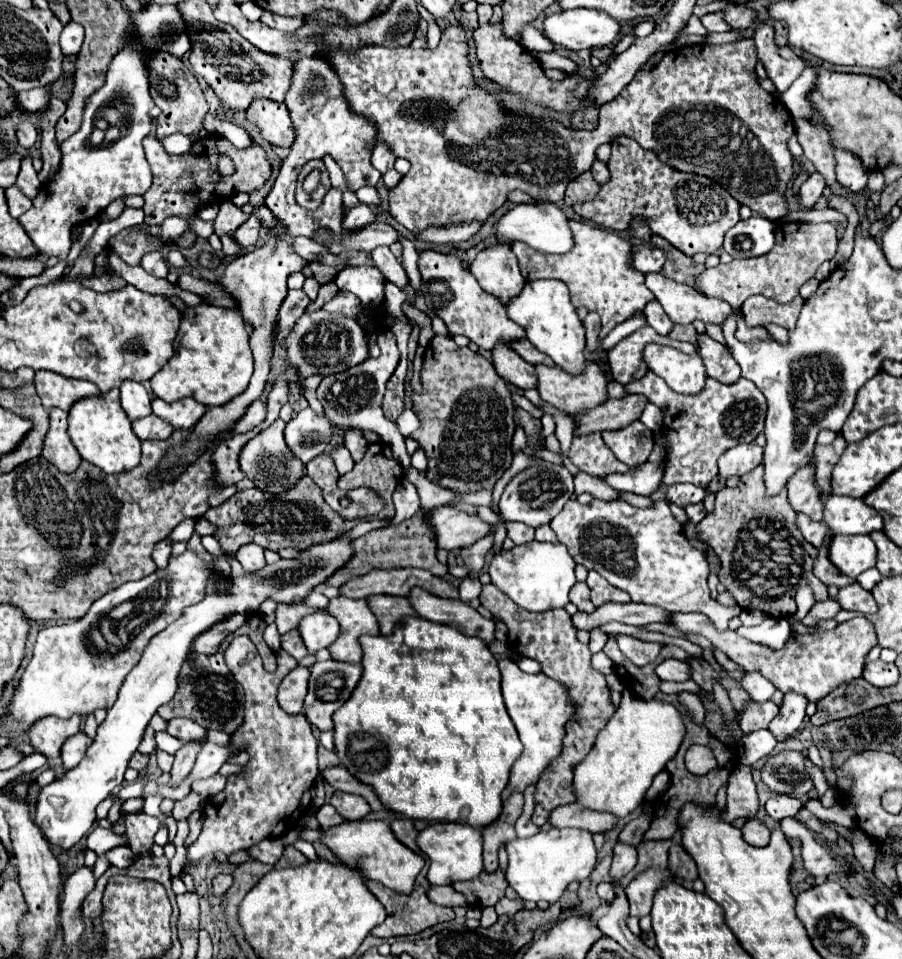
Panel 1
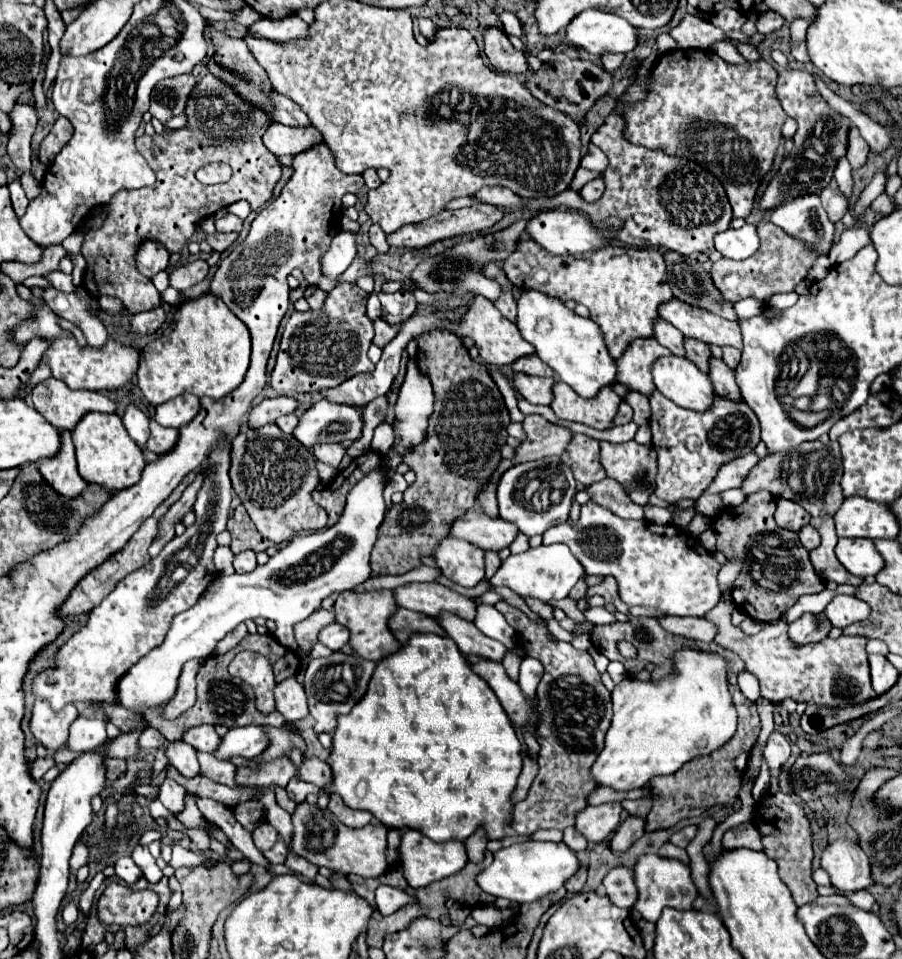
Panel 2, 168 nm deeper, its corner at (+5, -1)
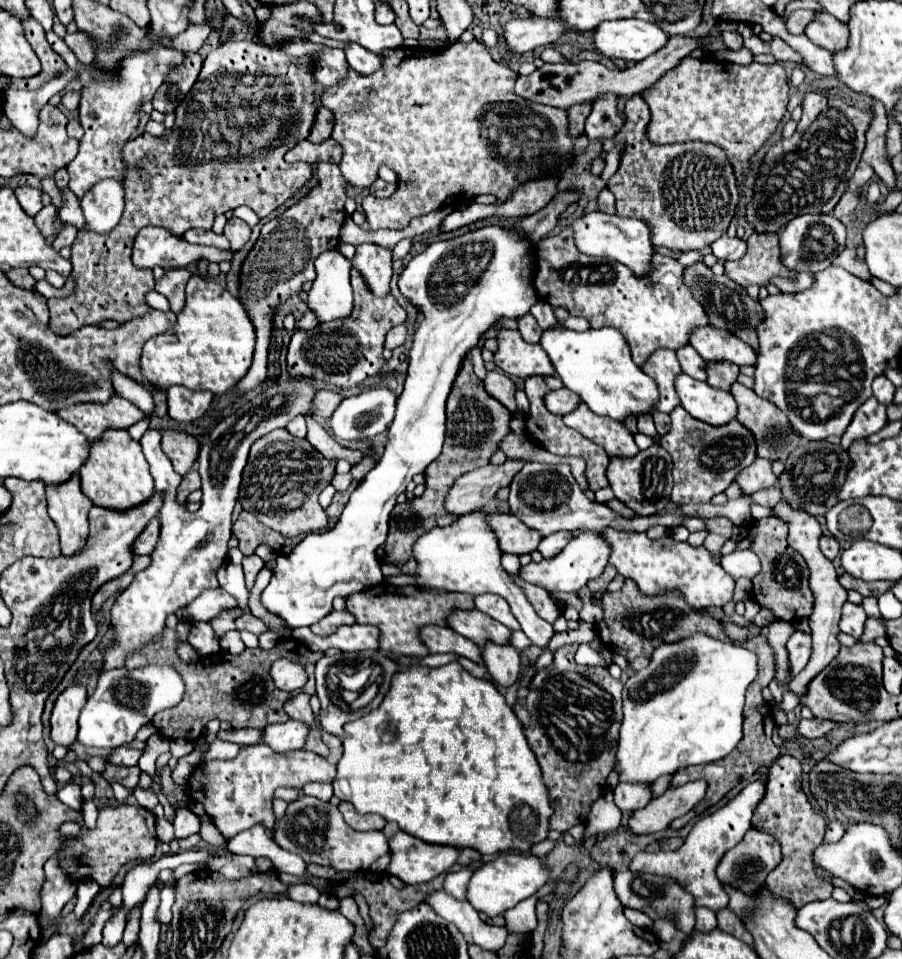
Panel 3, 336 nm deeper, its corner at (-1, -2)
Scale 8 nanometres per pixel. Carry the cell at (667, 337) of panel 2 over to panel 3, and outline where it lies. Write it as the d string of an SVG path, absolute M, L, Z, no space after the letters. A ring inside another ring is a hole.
M681 346L681 350L677 350L677 358L681 364L681 370L685 374L689 374L691 378L697 380L705 380L705 360L697 354L697 350L693 350L693 346Z

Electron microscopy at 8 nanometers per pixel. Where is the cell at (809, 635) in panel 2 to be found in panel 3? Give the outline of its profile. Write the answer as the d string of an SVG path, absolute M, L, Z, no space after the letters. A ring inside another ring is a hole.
M795 630L787 642L787 652L789 652L793 676L799 674L809 662L809 654L811 654L809 642L811 642L811 636L807 632L801 632L801 630Z

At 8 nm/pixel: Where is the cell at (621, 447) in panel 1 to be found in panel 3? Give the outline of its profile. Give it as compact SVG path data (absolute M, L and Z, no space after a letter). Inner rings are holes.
M653 444L647 450L641 450L633 458L611 458L609 468L607 468L607 480L617 500L625 502L637 514L649 516L663 510L665 504L669 502L669 494L673 488L671 470L673 470L671 456L661 446Z

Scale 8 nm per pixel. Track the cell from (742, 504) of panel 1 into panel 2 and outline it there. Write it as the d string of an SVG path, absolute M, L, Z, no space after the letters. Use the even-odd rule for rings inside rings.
M753 493L743 505L731 507L731 511L733 513L725 511L719 515L717 549L729 559L737 557L745 563L745 569L733 587L733 599L741 611L745 611L751 619L767 623L781 619L781 615L793 607L801 595L823 591L823 581L815 573L809 561L809 551L803 549L799 537L775 525L775 497L771 497L771 493Z

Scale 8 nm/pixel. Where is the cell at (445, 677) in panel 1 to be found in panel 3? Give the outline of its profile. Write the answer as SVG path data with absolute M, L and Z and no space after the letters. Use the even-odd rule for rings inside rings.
M449 662L439 668L429 668L421 664L413 664L407 670L401 670L393 676L391 688L385 694L381 706L377 710L371 710L367 716L347 722L345 724L345 736L343 736L343 756L337 764L337 776L333 780L333 790L339 800L351 802L359 814L379 814L387 822L397 822L403 832L409 832L411 836L431 842L431 844L447 844L455 848L475 848L483 856L495 854L499 850L509 850L509 848L519 848L519 850L529 850L533 842L545 840L549 832L549 816L553 814L553 808L549 804L547 788L541 780L541 770L535 760L535 754L531 752L527 738L523 734L523 726L515 712L507 706L503 694L493 686L491 680L477 680L471 676L459 662ZM383 722L389 722L393 728L379 728Z

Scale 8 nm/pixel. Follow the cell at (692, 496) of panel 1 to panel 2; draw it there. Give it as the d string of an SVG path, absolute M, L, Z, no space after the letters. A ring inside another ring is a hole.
M729 489L729 491L723 491L721 493L723 497L723 503L725 507L737 507L745 501L745 493L741 493L741 489Z

